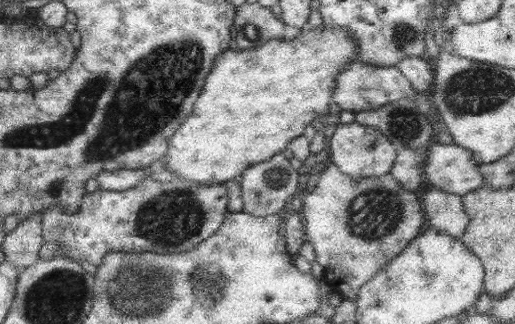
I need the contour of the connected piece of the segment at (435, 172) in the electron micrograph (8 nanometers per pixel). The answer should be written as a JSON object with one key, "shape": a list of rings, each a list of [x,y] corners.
{"shape":[[[434,140],[427,148],[420,167],[431,189],[463,197],[467,192],[485,185],[478,165],[467,149]]]}

